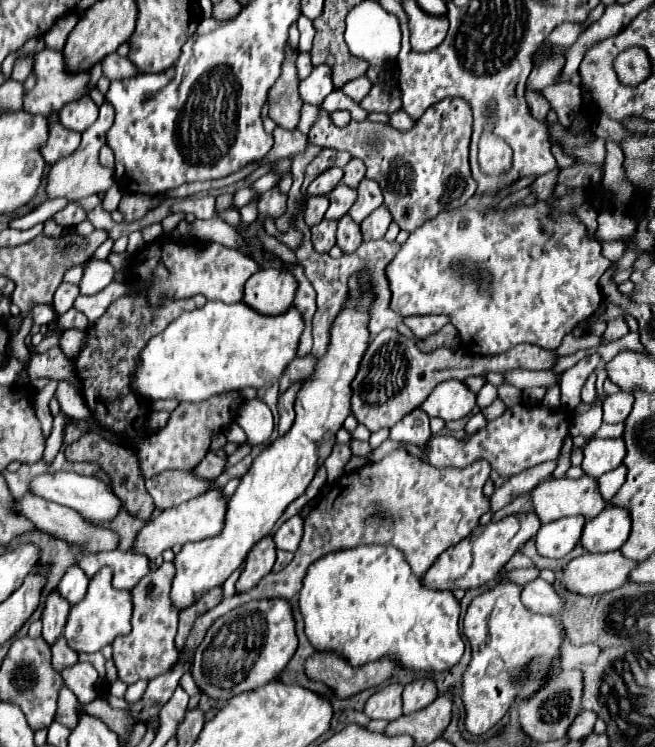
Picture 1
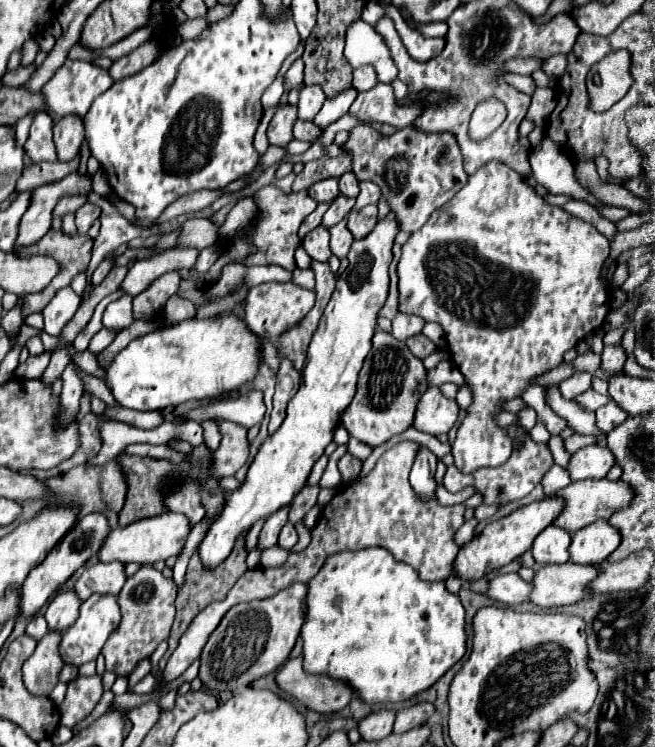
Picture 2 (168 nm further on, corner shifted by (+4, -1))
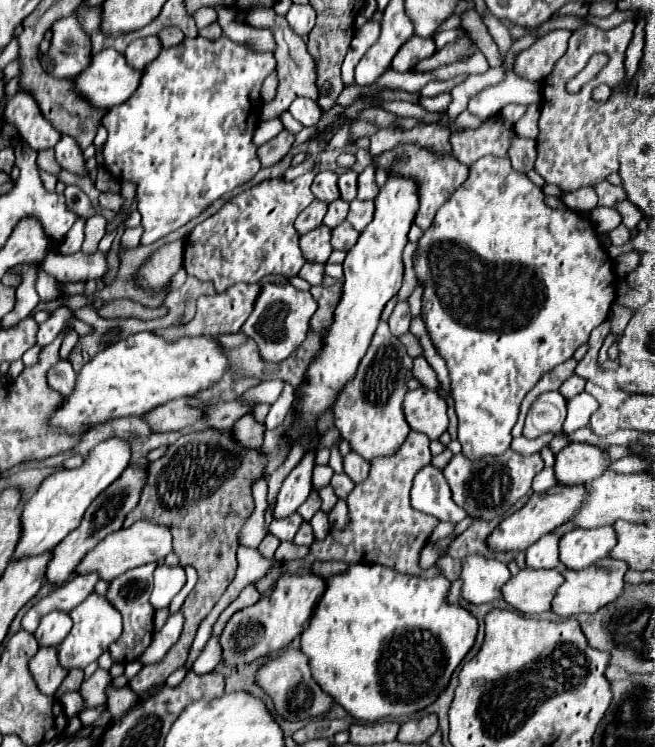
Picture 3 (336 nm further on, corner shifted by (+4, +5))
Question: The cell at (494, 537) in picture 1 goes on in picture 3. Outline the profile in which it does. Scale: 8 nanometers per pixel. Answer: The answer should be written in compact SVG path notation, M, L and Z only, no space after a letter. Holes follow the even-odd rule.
M555 485L547 493L533 493L519 511L515 511L507 519L503 519L501 525L495 527L495 531L487 539L487 545L493 551L525 551L539 537L551 533L553 529L557 529L563 523L573 521L573 513L583 505L585 493L587 493L585 485L573 485L573 487Z

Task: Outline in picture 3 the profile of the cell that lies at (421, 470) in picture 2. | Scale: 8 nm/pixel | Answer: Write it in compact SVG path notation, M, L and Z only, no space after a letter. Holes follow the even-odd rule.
M427 465L417 473L411 489L411 505L425 515L437 517L439 521L449 521L453 525L465 519L465 509L453 503L443 473L433 465Z

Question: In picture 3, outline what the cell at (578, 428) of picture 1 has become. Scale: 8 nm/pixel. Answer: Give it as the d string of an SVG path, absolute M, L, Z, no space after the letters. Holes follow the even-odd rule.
M521 435L521 437L513 439L511 447L513 447L515 451L523 453L523 455L531 455L531 453L539 453L539 451L545 447L545 443L551 441L551 437L553 437L553 435L541 435L541 437L537 437L537 439L527 439L527 437Z

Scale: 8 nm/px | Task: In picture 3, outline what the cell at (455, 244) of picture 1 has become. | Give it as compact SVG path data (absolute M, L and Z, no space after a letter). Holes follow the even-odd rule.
M481 157L469 167L469 177L467 181L449 197L449 201L437 211L433 225L423 233L419 239L419 247L415 253L415 273L419 283L425 287L423 293L423 309L421 317L425 311L425 327L429 331L429 337L437 349L437 353L445 359L445 365L449 369L449 381L451 381L451 399L455 405L455 413L459 419L459 441L463 445L463 453L471 459L477 461L487 455L501 455L507 451L511 445L511 429L517 423L519 415L519 405L523 397L535 387L535 383L553 367L565 363L567 359L573 357L573 353L587 343L589 333L601 325L611 309L611 303L615 301L615 275L613 275L613 263L605 263L601 259L603 255L603 245L597 241L597 233L593 223L583 217L581 213L575 213L571 209L565 211L555 211L545 205L543 201L543 191L529 181L525 173L517 173L511 167L511 161L507 157Z

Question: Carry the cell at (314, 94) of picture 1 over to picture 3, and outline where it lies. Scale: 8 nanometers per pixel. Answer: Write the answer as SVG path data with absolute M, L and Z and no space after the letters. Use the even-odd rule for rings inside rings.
M299 97L297 101L291 103L289 107L289 113L303 125L303 127L315 127L321 119L321 107L307 99L307 97Z

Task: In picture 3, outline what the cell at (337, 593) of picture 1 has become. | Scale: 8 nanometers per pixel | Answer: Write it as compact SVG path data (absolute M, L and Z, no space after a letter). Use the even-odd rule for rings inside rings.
M373 563L373 565L351 565L347 573L329 577L327 579L327 591L321 597L321 601L319 601L311 621L309 621L309 627L301 633L301 651L311 659L313 679L321 685L321 689L325 693L331 693L335 703L339 703L351 717L367 721L367 723L377 723L385 717L411 717L411 715L423 711L441 695L441 691L447 689L453 671L463 661L463 657L469 653L469 649L473 647L475 637L477 637L477 619L469 611L465 611L463 607L445 603L447 591L449 591L449 581L441 575L437 575L433 579L423 579L423 577L413 577L413 575L407 575L407 573L397 573L395 569L389 569L389 567L383 567L383 565L377 565L377 563Z

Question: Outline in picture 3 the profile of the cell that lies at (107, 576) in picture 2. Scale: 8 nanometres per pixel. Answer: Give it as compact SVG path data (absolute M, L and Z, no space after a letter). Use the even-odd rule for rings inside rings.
M95 573L91 575L75 575L69 583L57 587L53 593L37 601L21 619L21 627L29 633L33 633L39 625L39 619L51 611L65 611L69 613L73 607L77 607L89 593L93 593L95 583L99 577Z

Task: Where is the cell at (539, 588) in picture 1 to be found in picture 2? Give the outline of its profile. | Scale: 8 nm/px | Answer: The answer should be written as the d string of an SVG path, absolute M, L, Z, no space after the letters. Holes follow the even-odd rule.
M507 573L491 579L487 595L503 605L519 605L529 601L529 591L529 581L523 581L517 573Z

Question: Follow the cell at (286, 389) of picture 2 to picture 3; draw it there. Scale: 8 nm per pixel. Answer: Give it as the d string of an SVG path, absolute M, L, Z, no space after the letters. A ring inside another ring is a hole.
M285 383L283 395L281 395L273 405L271 405L271 411L269 411L267 419L265 419L267 429L277 429L277 427L285 421L285 417L287 417L289 409L291 409L293 399L295 399L295 391L293 391L293 387L291 387L289 383Z

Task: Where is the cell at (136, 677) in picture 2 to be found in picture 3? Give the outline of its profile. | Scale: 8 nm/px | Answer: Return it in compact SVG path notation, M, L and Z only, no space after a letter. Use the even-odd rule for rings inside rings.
M175 613L175 615L169 615L167 623L163 625L161 631L157 631L153 635L153 641L151 645L147 647L147 651L139 657L139 661L143 665L147 663L155 663L155 661L161 661L165 657L165 653L177 643L179 635L181 635L181 629L183 629L183 613Z

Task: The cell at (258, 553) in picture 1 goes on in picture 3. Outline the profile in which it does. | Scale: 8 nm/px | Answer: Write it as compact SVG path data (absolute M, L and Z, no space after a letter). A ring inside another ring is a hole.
M307 451L281 485L281 491L277 495L275 517L289 517L309 497L313 467L315 467L315 451Z

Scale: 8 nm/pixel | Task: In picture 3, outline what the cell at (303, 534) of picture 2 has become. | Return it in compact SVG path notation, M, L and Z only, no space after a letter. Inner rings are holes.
M281 543L277 547L275 559L277 561L295 561L295 559L303 559L309 555L309 547L299 547L295 543Z

